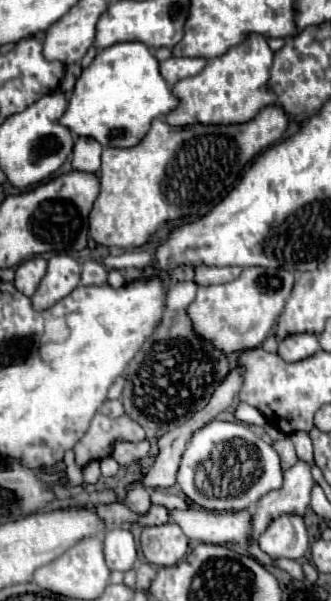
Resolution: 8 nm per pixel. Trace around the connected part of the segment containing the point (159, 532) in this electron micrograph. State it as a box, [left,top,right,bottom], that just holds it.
[140,522,188,566]

